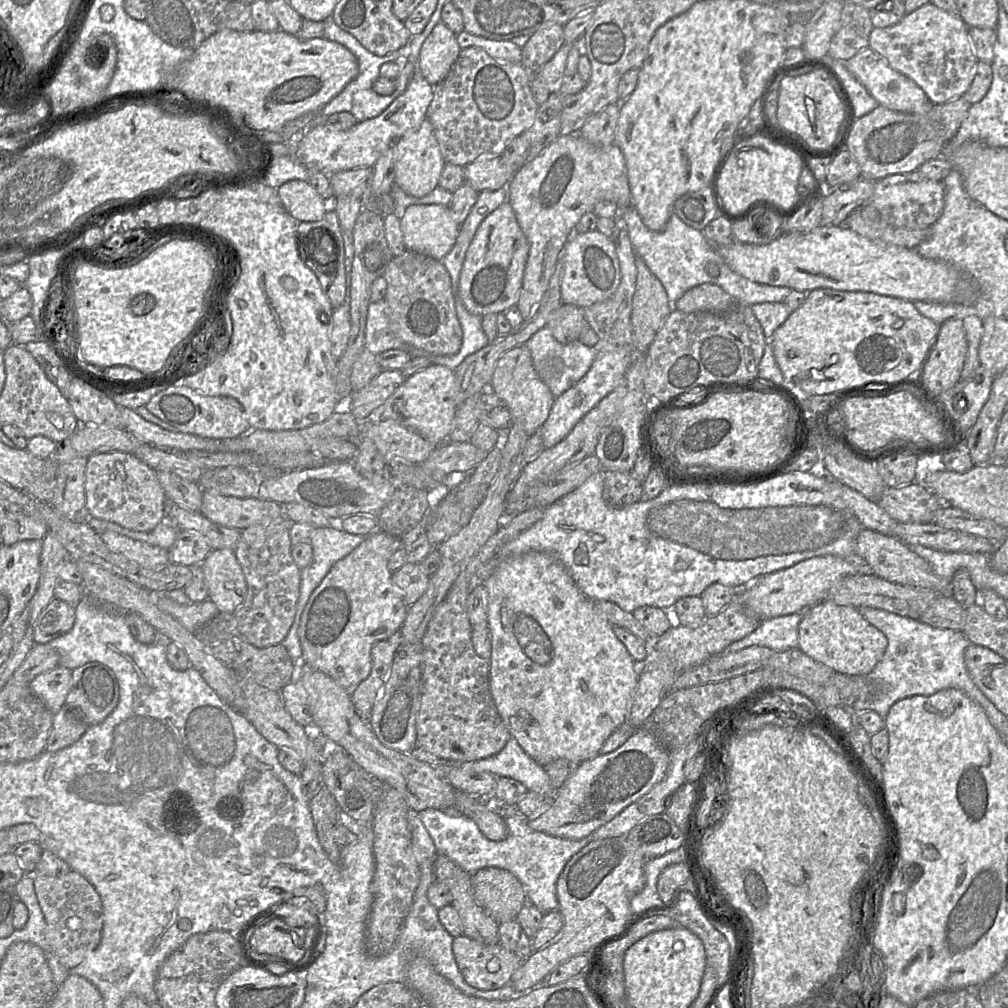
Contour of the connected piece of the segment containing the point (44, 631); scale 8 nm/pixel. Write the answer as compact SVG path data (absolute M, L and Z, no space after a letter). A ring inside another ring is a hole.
M53 599L38 616L33 639L35 644L46 644L67 633L75 622L75 606Z

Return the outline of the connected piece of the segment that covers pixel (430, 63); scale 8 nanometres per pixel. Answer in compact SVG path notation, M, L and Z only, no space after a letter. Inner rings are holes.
M440 20L420 47L417 70L435 85L447 76L460 51L456 33Z

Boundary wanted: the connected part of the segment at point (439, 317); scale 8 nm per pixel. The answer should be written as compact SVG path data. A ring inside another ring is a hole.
M407 250L392 258L383 277L387 282L384 299L388 305L387 316L391 331L403 342L430 355L457 353L462 343L462 329L455 309L451 278L441 260Z

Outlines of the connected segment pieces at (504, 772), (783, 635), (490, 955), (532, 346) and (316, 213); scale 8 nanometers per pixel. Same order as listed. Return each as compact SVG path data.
M512 736L497 754L458 765L465 770L515 779L528 790L543 795L554 794L554 788L543 766L531 758Z
M795 612L762 620L753 632L734 641L715 656L723 656L750 646L765 646L782 652L797 649L799 647L798 627L802 617L803 612Z
M464 935L453 940L452 951L464 981L478 990L508 985L512 974L523 963L499 942L488 945Z
M546 326L533 334L524 345L530 351L535 371L554 397L572 388L588 372L597 354L597 348L586 346L578 340L569 344L559 343Z
M290 180L278 189L285 210L300 222L314 222L323 218L331 200L325 200L304 180Z

